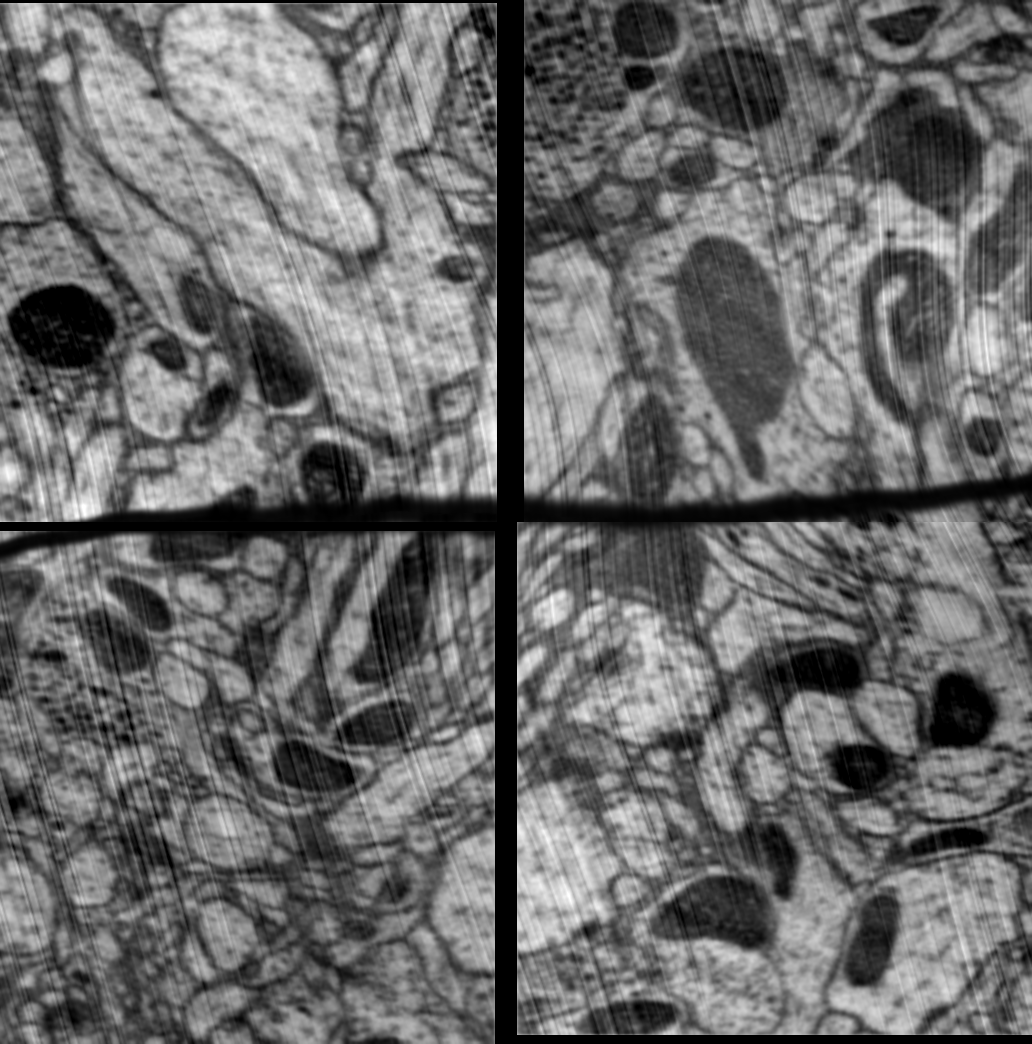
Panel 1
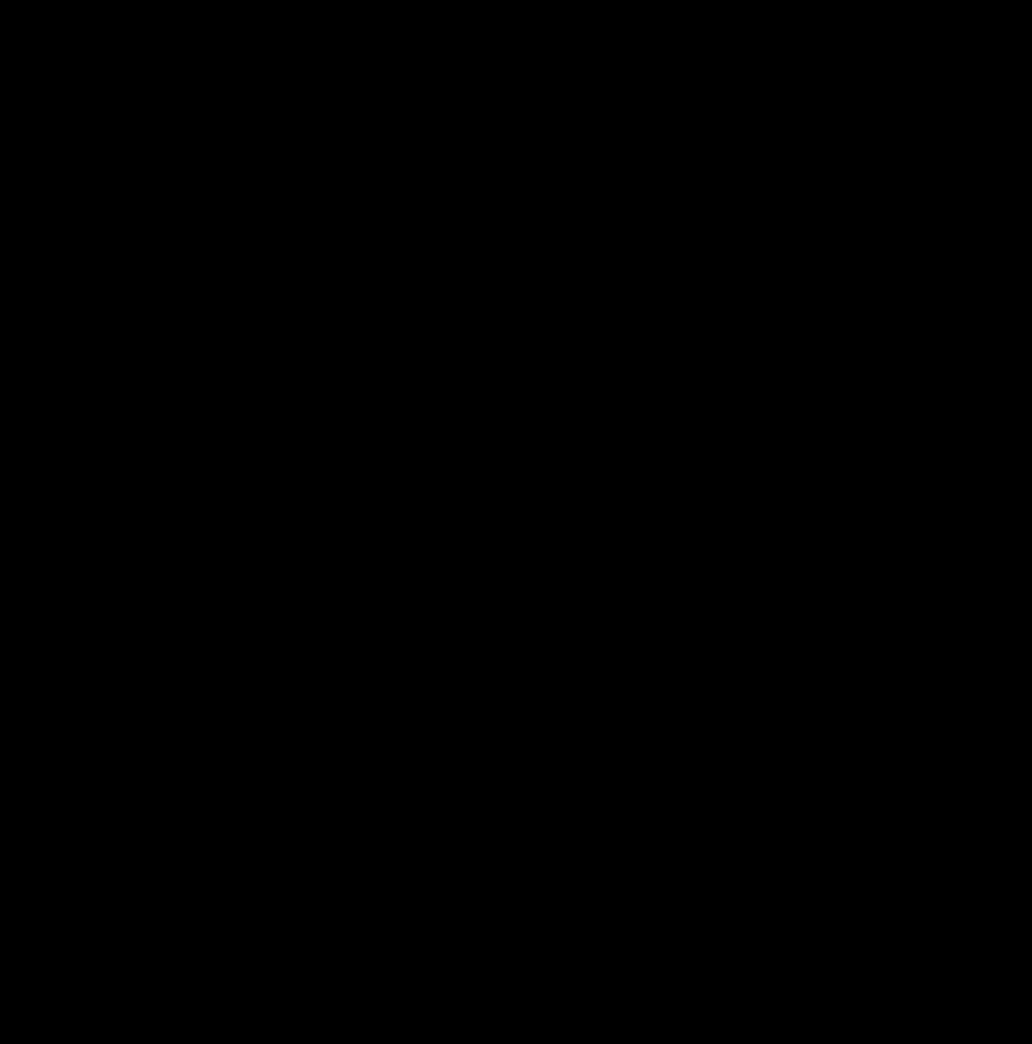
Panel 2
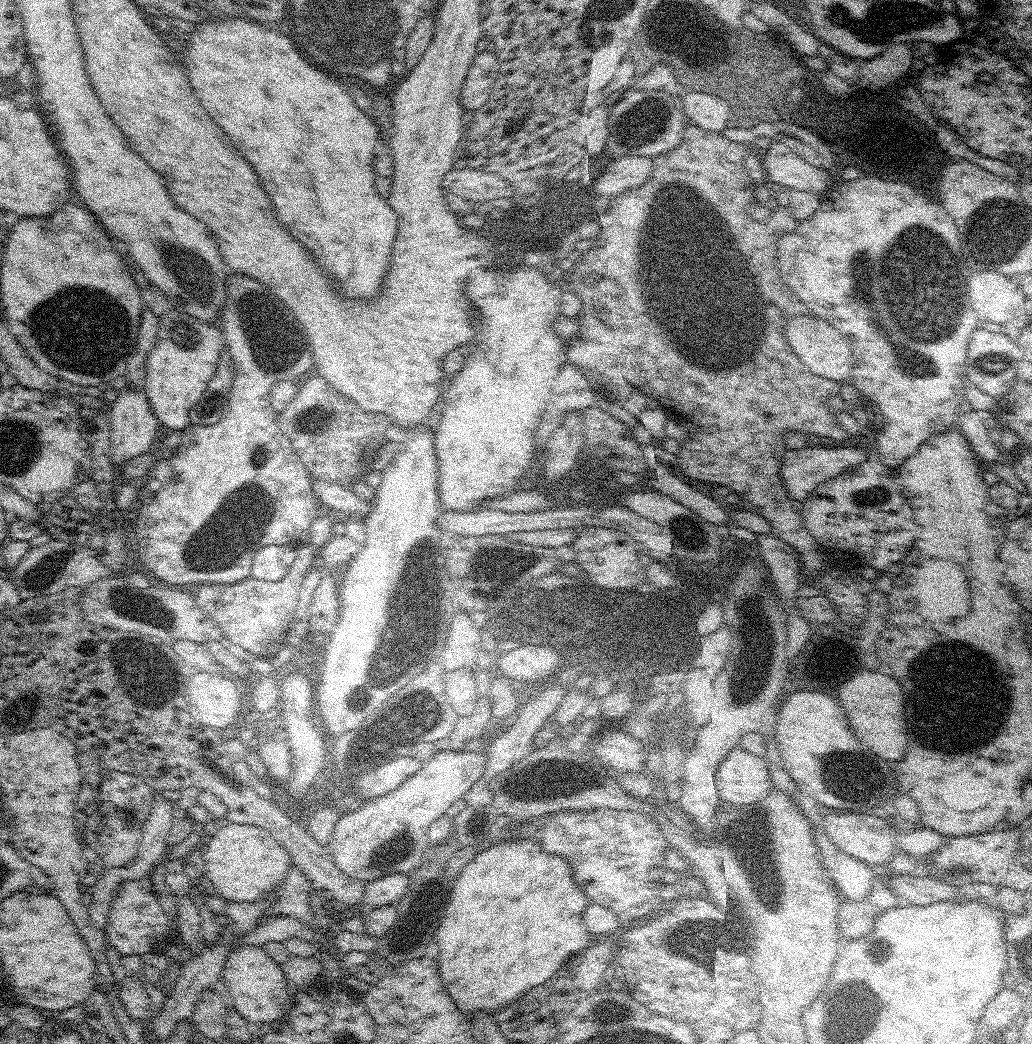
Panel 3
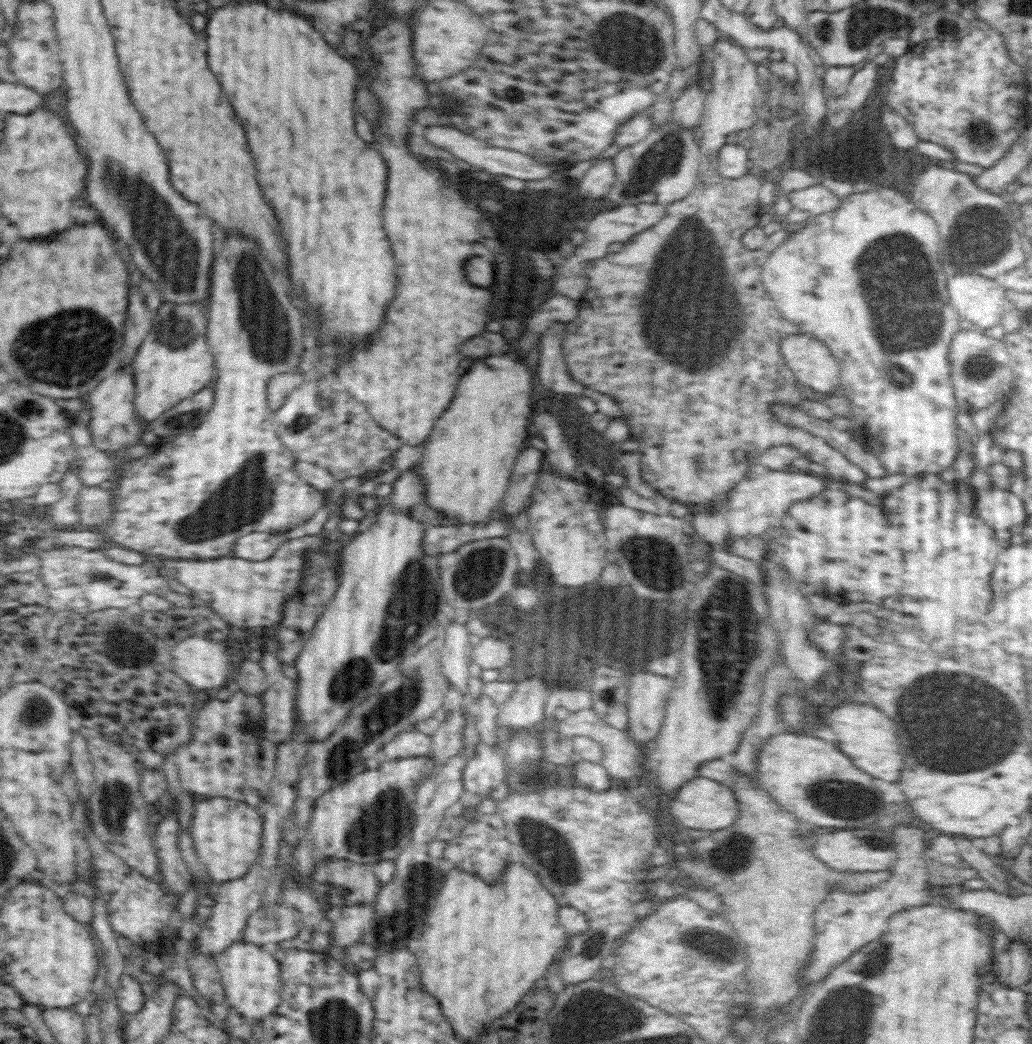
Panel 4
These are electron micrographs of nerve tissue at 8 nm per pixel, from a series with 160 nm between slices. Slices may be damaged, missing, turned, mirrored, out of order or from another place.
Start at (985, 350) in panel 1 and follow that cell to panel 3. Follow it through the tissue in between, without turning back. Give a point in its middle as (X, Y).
(995, 298)

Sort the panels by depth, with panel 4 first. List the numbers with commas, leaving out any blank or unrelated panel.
4, 3, 1

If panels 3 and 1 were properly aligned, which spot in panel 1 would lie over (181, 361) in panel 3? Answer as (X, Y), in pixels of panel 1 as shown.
(157, 366)

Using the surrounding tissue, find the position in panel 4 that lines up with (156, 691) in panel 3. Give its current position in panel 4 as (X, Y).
(144, 654)

